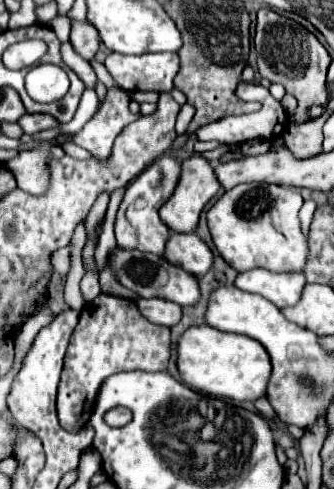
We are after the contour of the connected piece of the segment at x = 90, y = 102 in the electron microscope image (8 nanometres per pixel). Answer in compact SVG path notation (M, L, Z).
M85 89L83 95L81 96L78 109L73 117L73 121L69 123L63 123L55 129L47 129L47 131L41 131L35 135L35 139L53 139L61 133L77 133L85 121L89 121L95 114L95 109L97 109L97 93L93 89Z

